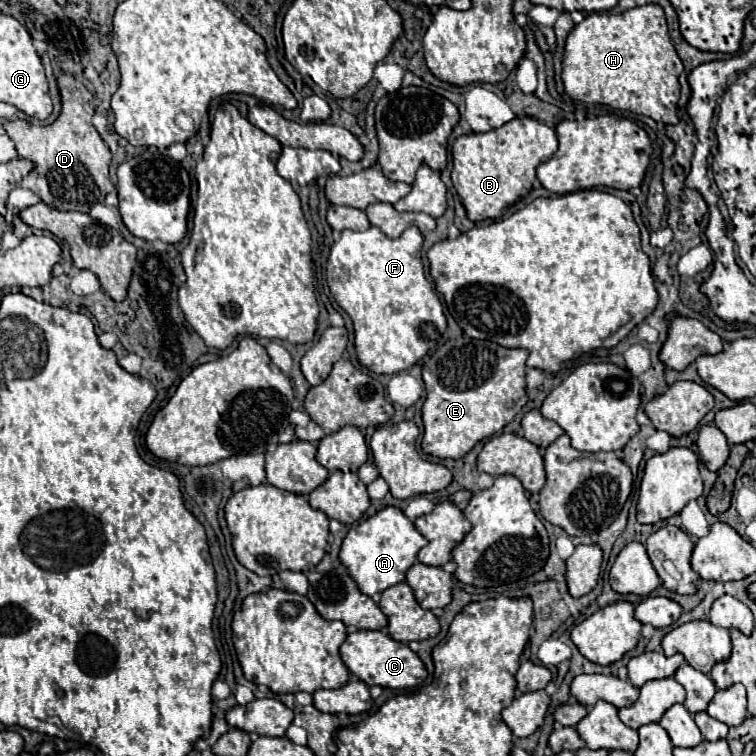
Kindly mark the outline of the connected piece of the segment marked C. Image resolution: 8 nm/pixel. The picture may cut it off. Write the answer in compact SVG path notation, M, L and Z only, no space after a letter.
M354 631L340 645L340 657L348 671L356 675L366 685L390 687L390 689L410 689L426 679L426 667L420 657L406 645L394 641L382 631Z

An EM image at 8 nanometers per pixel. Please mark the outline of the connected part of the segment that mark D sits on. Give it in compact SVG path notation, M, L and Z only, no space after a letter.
M60 75L58 89L62 97L62 111L52 125L34 127L24 119L16 119L6 121L4 129L16 143L18 157L34 163L34 169L22 179L22 187L38 193L50 207L88 213L92 205L102 203L104 197L114 191L108 173L112 153L92 125L94 97L88 93L88 89L72 75Z

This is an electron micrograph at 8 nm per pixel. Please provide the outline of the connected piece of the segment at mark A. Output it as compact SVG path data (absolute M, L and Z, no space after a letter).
M384 507L376 515L368 517L360 525L352 527L340 547L340 561L346 565L350 577L356 581L358 589L364 595L374 595L382 593L390 585L402 583L406 571L414 565L418 551L426 545L428 541L416 531L414 523L404 517L404 513L396 507Z

